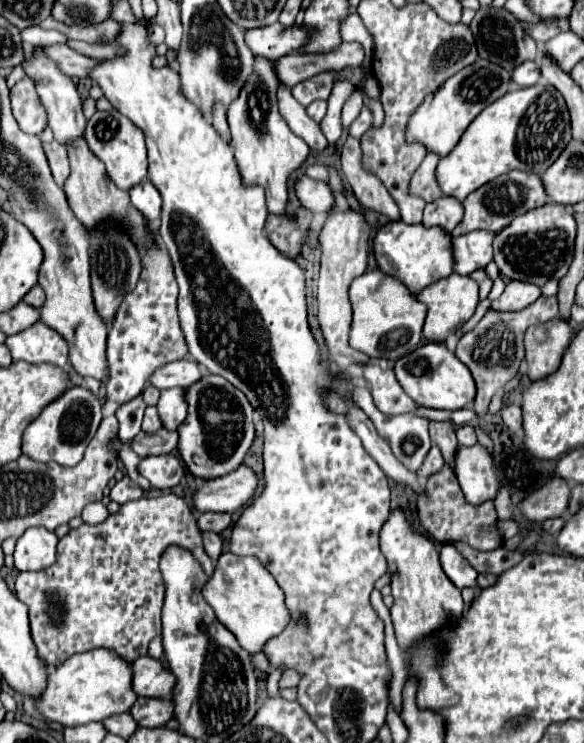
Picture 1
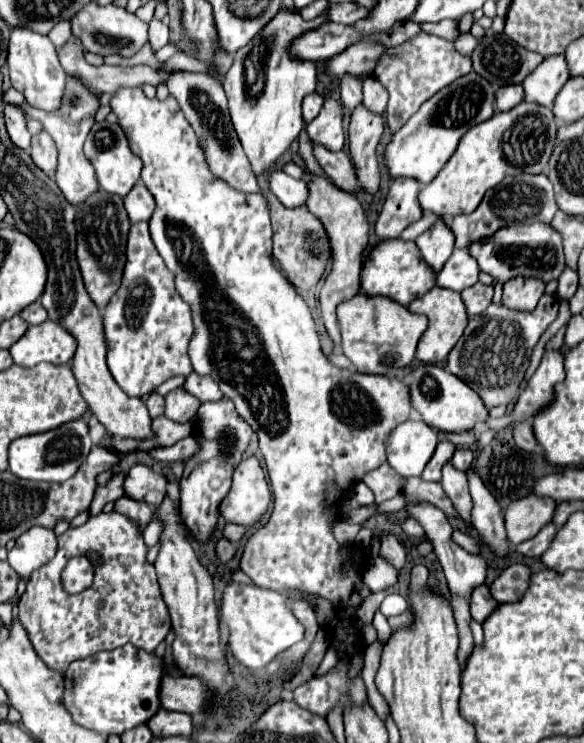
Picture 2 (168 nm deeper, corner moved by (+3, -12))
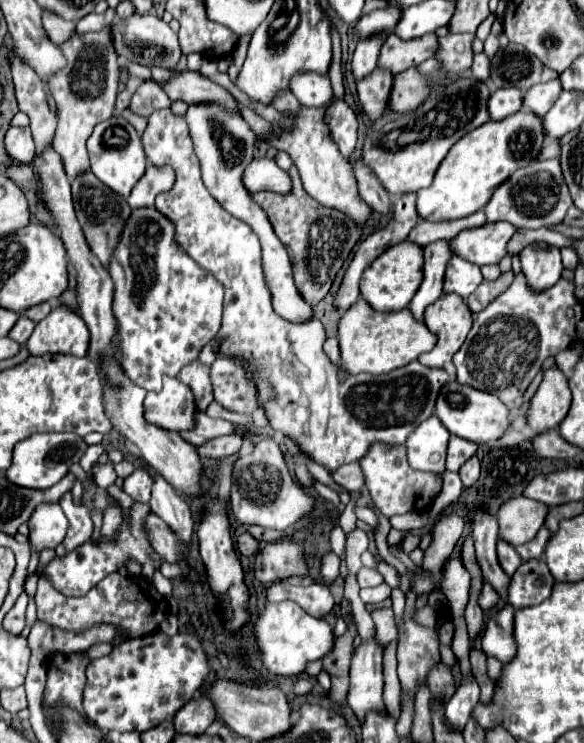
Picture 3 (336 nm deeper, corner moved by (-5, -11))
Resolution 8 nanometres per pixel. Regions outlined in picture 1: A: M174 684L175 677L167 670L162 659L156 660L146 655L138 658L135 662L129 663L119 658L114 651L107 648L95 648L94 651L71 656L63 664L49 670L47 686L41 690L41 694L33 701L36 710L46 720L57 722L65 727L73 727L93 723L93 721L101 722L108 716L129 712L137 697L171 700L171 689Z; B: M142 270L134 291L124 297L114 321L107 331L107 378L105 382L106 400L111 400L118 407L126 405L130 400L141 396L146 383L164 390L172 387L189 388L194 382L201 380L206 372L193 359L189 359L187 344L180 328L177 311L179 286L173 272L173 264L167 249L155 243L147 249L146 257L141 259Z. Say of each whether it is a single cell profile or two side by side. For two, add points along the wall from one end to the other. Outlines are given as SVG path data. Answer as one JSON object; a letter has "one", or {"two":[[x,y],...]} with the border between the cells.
{"A":{"two":[[131,663],[131,689],[137,696]]},"B":{"two":[[187,358],[183,357],[160,365],[147,378],[147,382]]}}

